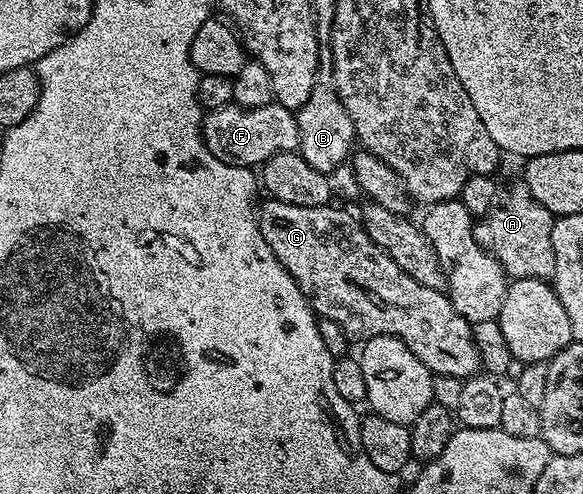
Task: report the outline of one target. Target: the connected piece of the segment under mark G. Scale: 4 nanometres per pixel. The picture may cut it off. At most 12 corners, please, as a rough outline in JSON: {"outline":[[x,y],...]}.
{"outline":[[264,199],[261,238],[316,317],[480,371],[472,324],[334,203]]}

